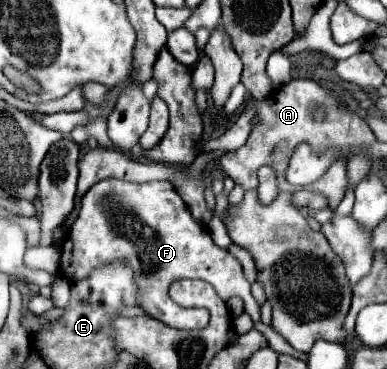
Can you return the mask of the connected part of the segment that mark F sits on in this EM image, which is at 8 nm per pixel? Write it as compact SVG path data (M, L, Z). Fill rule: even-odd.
M104 179L90 187L82 197L78 219L62 243L62 275L68 281L84 281L92 269L122 259L126 259L132 267L140 289L136 303L152 319L186 331L204 327L210 319L207 309L180 307L168 297L168 285L172 281L202 279L208 281L224 301L240 297L244 301L244 311L252 317L252 321L260 321L260 307L250 293L250 283L246 281L240 263L228 251L214 245L210 231L192 219L188 207L168 181L152 181L150 189L150 183L138 185L120 179Z

